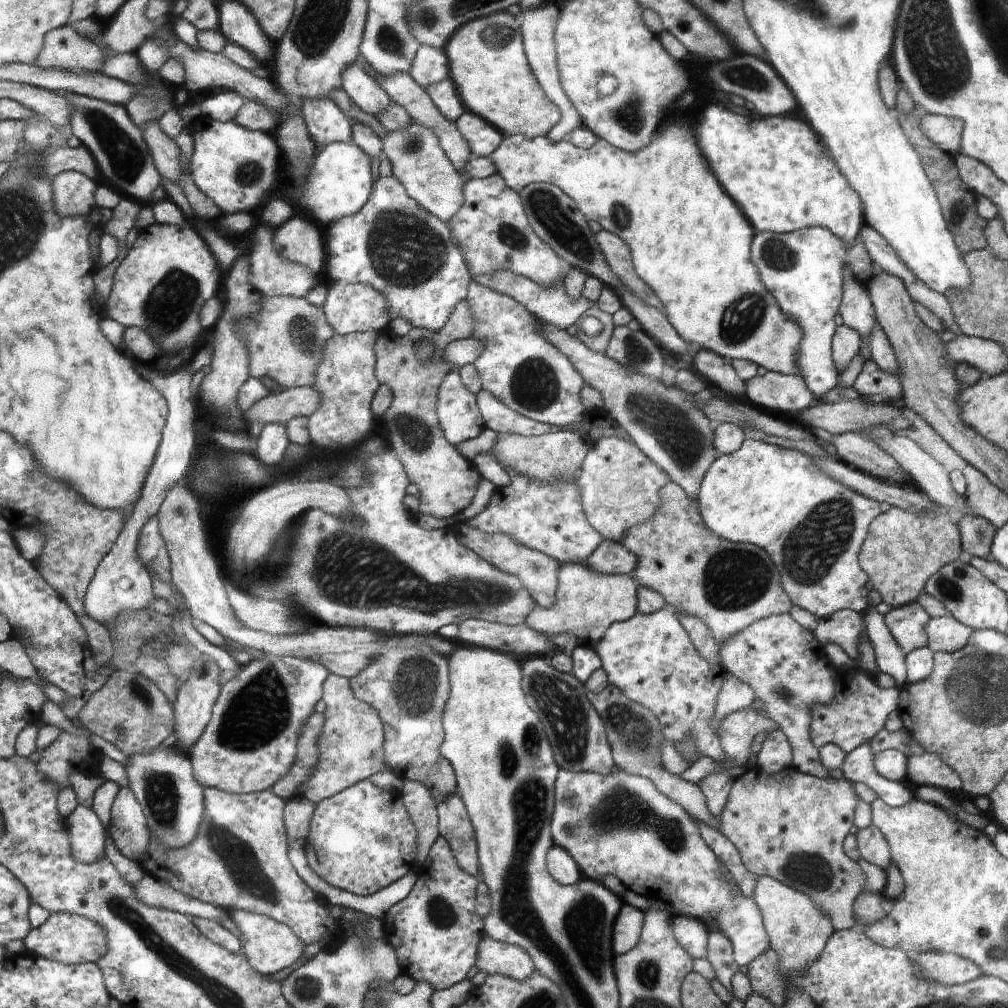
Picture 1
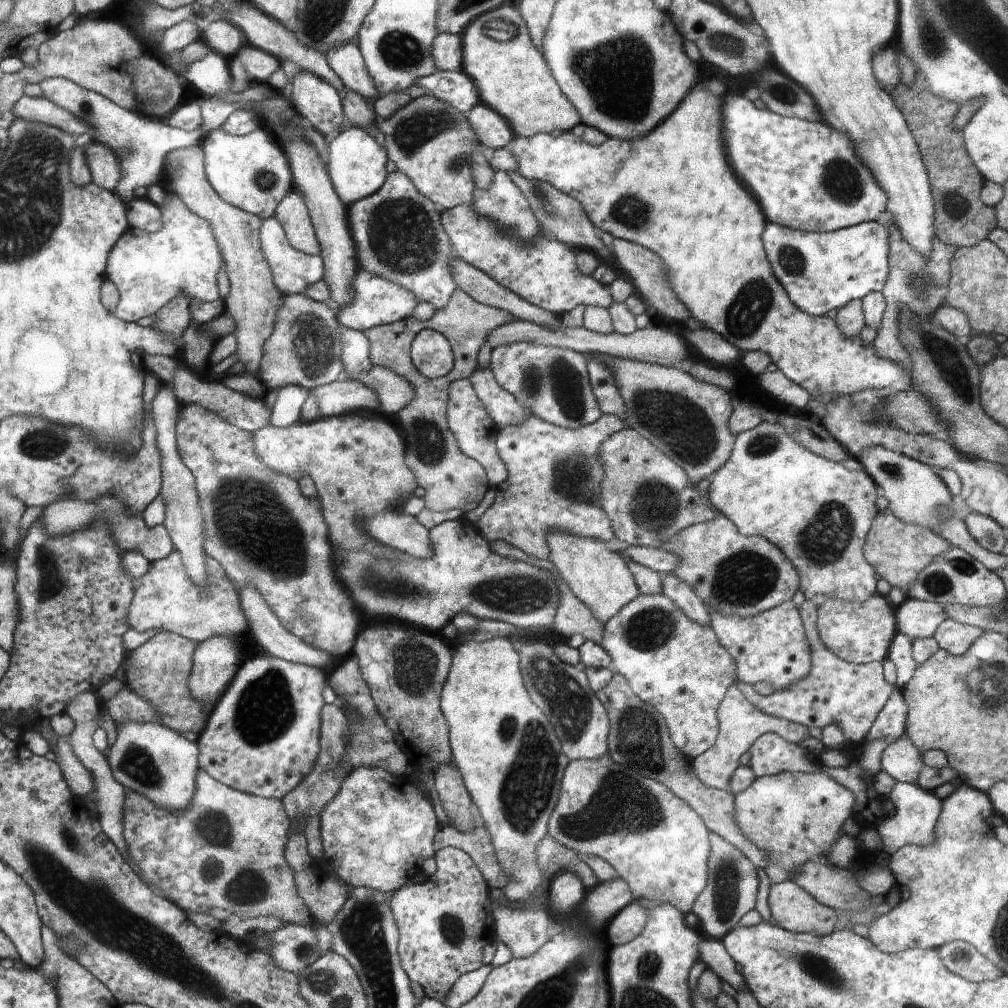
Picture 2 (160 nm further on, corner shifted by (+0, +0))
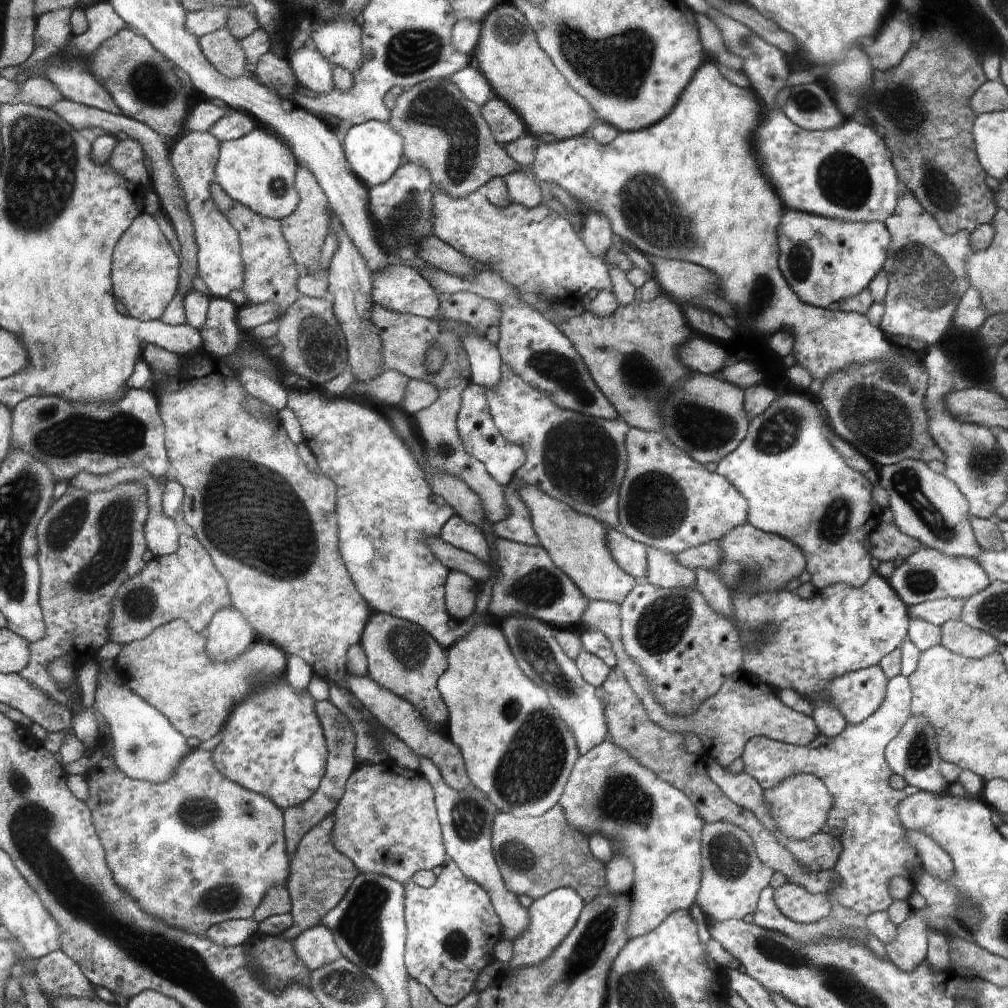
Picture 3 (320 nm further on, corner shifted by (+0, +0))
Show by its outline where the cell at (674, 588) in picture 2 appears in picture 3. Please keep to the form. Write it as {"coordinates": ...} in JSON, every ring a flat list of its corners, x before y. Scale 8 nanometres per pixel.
{"coordinates":[[650,545,647,550,646,582,663,589,673,587,694,587,698,578,694,569,681,565,674,552,659,549]]}

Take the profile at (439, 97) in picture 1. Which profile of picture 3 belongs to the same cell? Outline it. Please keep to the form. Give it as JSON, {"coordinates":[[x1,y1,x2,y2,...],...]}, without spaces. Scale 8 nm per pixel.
{"coordinates":[[472,63,450,76,448,80,462,92,462,96,466,100,474,102,476,106,484,106,485,102,496,97,488,80,480,74,480,71]]}

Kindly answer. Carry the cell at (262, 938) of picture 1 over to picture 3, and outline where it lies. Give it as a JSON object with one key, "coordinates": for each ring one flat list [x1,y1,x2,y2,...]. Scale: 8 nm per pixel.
{"coordinates":[[320,924,305,930,293,940,297,955,312,972,344,958,338,942,334,941,333,933,328,925]]}

